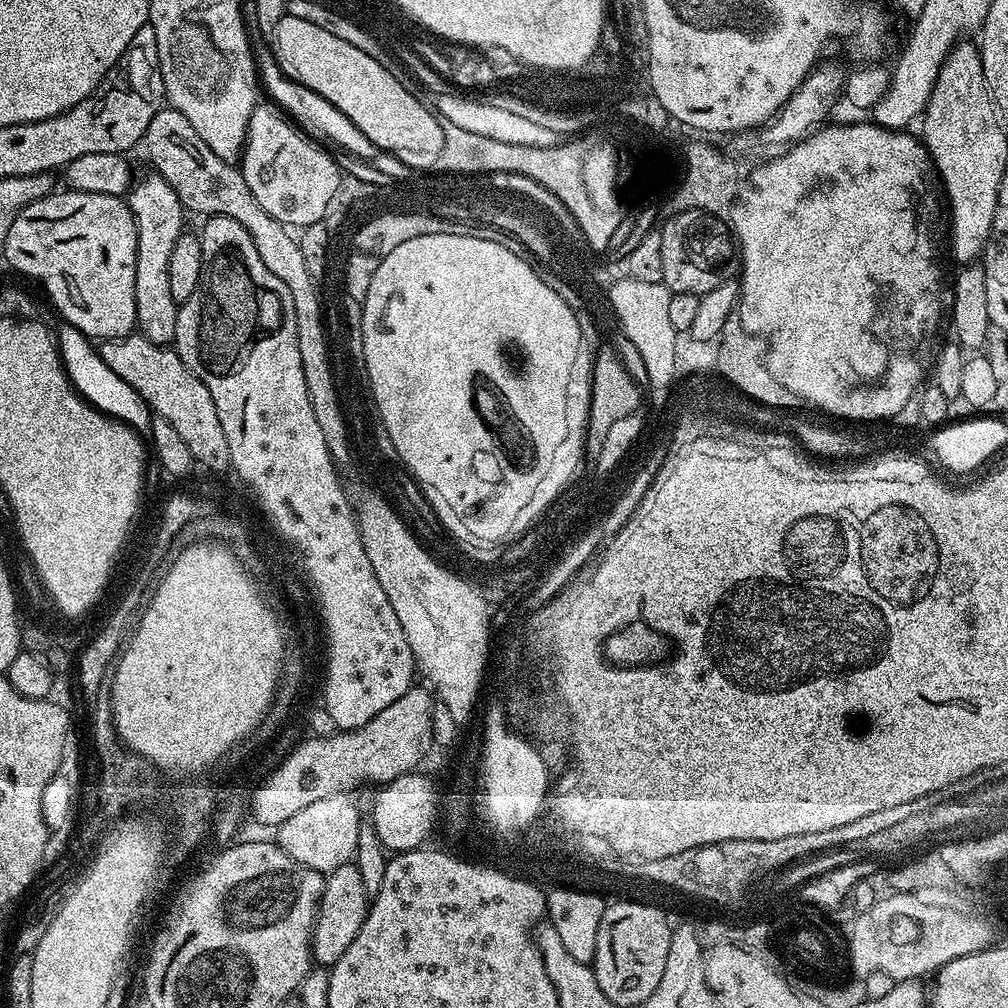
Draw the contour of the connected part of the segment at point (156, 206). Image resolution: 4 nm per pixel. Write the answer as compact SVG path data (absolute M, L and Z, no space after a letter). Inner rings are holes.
M147 174L133 183L126 196L128 209L136 218L136 269L134 270L134 306L139 335L155 344L171 345L176 338L179 307L170 294L170 250L185 231L186 210L180 205L178 194L160 176Z

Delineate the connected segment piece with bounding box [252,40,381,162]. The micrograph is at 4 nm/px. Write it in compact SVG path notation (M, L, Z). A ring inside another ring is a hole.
M256 40L252 55L256 58L259 83L262 85L263 91L264 88L268 91L267 99L275 104L281 112L291 117L303 131L329 145L337 144L340 152L349 152L352 156L357 156L358 159L365 162L375 161L375 156L381 155L380 148L374 146L374 142L370 142L370 138L366 138L366 134L362 134L362 130L358 130L358 126L354 126L354 122L350 122L350 118L346 118L346 114L342 114L342 110L338 110L338 106L326 102L326 98L322 98L322 94L310 90L297 80L292 80L280 69L276 59L272 57L271 43L260 44L260 40Z

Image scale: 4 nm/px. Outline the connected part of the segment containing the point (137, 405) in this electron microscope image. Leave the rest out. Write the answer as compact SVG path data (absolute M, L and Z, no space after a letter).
M61 323L59 327L60 329L55 329L54 339L58 345L62 367L72 381L73 388L105 416L128 425L137 434L151 433L154 413L148 403L125 380L118 378L118 374L110 370L110 366L106 366L93 341L83 336L73 324Z

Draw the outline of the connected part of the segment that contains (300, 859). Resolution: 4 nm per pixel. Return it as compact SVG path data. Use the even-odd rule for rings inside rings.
M339 792L330 798L322 798L322 802L306 806L306 810L298 810L294 818L286 818L286 822L278 825L278 843L281 850L290 854L290 858L294 858L294 862L302 867L312 868L321 874L330 874L355 857L361 823L362 816L355 799Z

